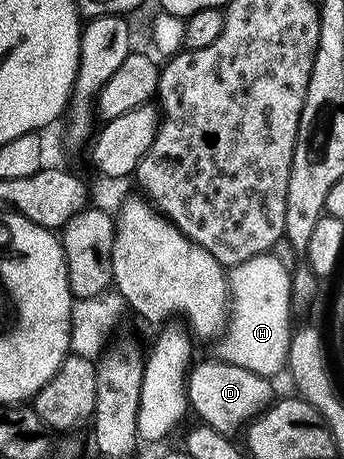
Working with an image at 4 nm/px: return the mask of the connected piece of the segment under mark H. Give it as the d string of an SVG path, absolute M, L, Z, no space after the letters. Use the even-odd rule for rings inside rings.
M262 253L247 259L230 268L228 272L229 316L227 327L218 340L216 358L233 363L245 370L253 371L263 377L276 376L276 372L284 368L287 362L288 345L293 332L293 312L291 307L291 274L290 268L275 253Z

